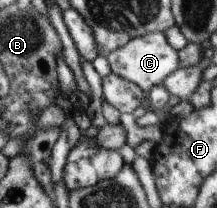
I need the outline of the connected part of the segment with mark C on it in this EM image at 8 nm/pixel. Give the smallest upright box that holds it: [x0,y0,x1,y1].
[105,31,179,119]

